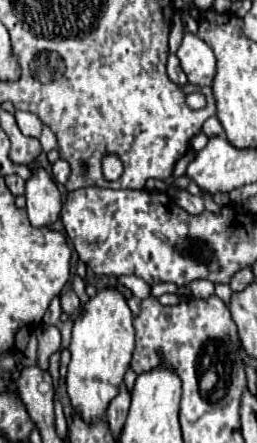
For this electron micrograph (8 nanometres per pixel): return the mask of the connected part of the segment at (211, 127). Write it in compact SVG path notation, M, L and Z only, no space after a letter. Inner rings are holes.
M208 118L204 122L204 126L202 126L202 132L206 136L222 136L224 134L224 128L222 128L222 124L220 124L218 118Z

